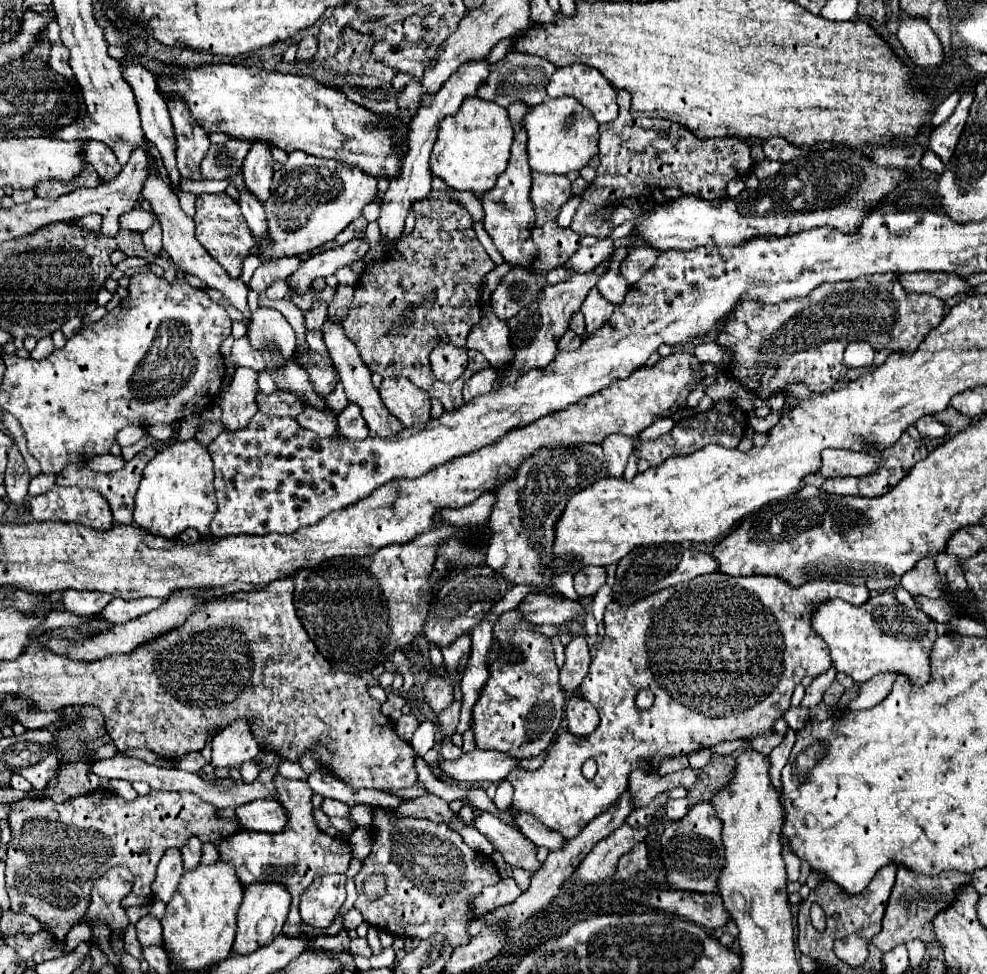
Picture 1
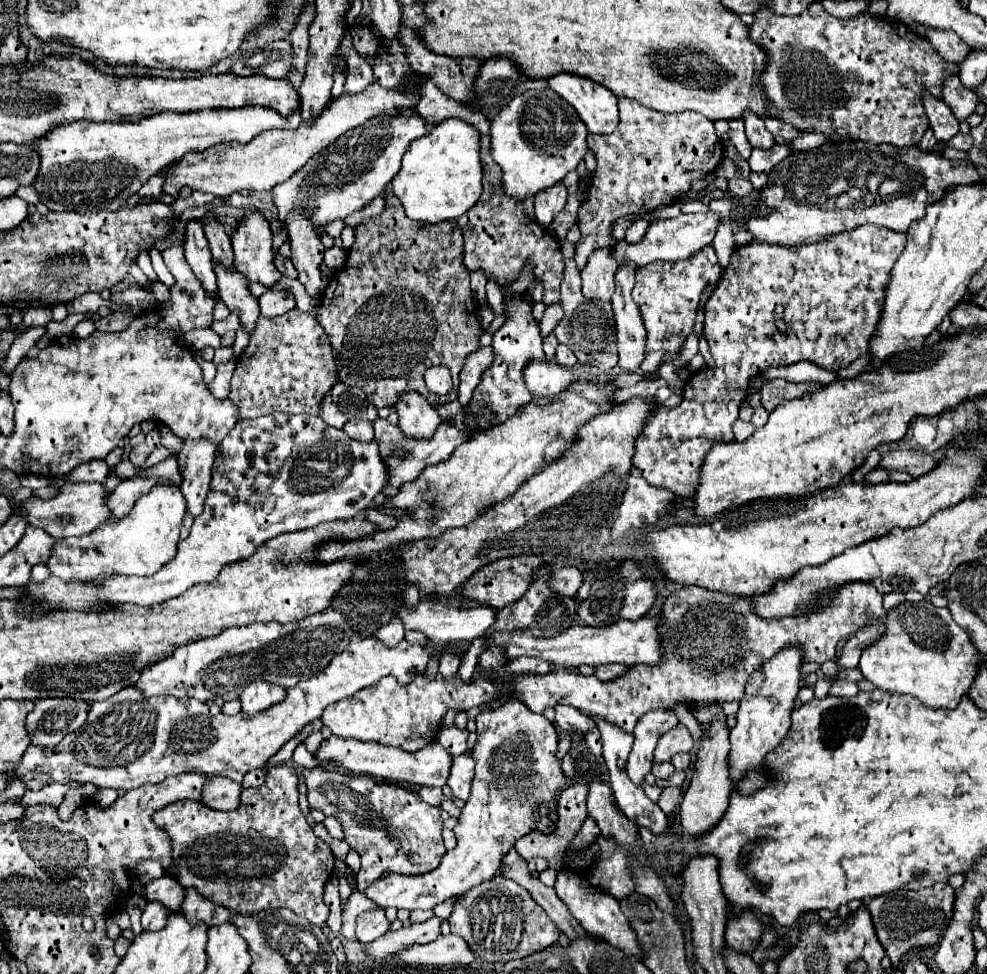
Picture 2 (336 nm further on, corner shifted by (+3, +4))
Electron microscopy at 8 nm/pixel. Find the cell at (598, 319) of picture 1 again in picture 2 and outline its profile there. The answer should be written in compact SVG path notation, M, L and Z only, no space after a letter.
M611 245L601 247L599 251L593 251L591 259L587 261L585 269L581 271L583 279L583 295L589 299L611 299L615 291L615 271L617 271L617 261L611 255Z

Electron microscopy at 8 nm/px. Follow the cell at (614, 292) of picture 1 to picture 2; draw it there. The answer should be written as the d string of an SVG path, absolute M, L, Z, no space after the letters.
M619 265L615 273L615 293L611 297L617 325L619 367L625 371L637 371L645 357L645 327L639 307L631 297L635 271L635 265Z

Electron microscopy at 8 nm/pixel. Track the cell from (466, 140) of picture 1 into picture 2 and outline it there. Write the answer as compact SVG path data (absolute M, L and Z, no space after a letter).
M459 119L439 123L427 135L411 141L391 187L409 219L419 223L455 221L469 211L481 195L479 133Z

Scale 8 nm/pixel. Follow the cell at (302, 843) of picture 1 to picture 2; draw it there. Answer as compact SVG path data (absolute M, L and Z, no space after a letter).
M289 765L269 767L267 779L257 789L243 789L237 809L219 813L203 807L197 801L175 801L151 817L153 823L163 829L173 847L173 867L167 875L175 877L181 887L197 889L205 899L229 907L233 913L257 915L261 909L311 909L317 901L323 901L323 887L333 871L333 853L325 841L321 841L303 813L299 811L299 773Z

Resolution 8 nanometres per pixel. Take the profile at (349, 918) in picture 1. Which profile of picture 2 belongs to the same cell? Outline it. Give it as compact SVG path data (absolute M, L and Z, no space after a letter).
M371 909L359 915L357 919L357 941L359 943L369 943L381 935L387 933L391 921L385 917L383 909Z

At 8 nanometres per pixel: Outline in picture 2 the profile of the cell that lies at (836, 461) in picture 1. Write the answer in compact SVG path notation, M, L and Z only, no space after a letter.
M891 451L885 453L881 459L883 469L895 469L895 471L905 471L913 477L927 475L933 471L941 461L939 453L921 453L921 451Z

